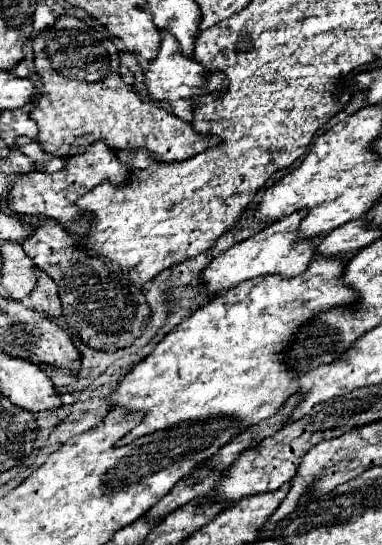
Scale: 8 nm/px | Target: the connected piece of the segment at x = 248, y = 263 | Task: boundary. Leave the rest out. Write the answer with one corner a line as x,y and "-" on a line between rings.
302,212
284,216
280,220
276,220
274,224
270,224
268,228
256,232
254,236
234,244
232,248
228,248
226,252
222,252
220,256
212,258
212,262
200,272
200,292
206,292
208,298
216,298
222,292
230,290
232,286
256,278
256,276
268,276
268,274
276,274
280,278
292,278
296,274
302,274
308,264
314,258
314,244
312,242
300,242
294,244
296,236
298,236
298,224
304,218

